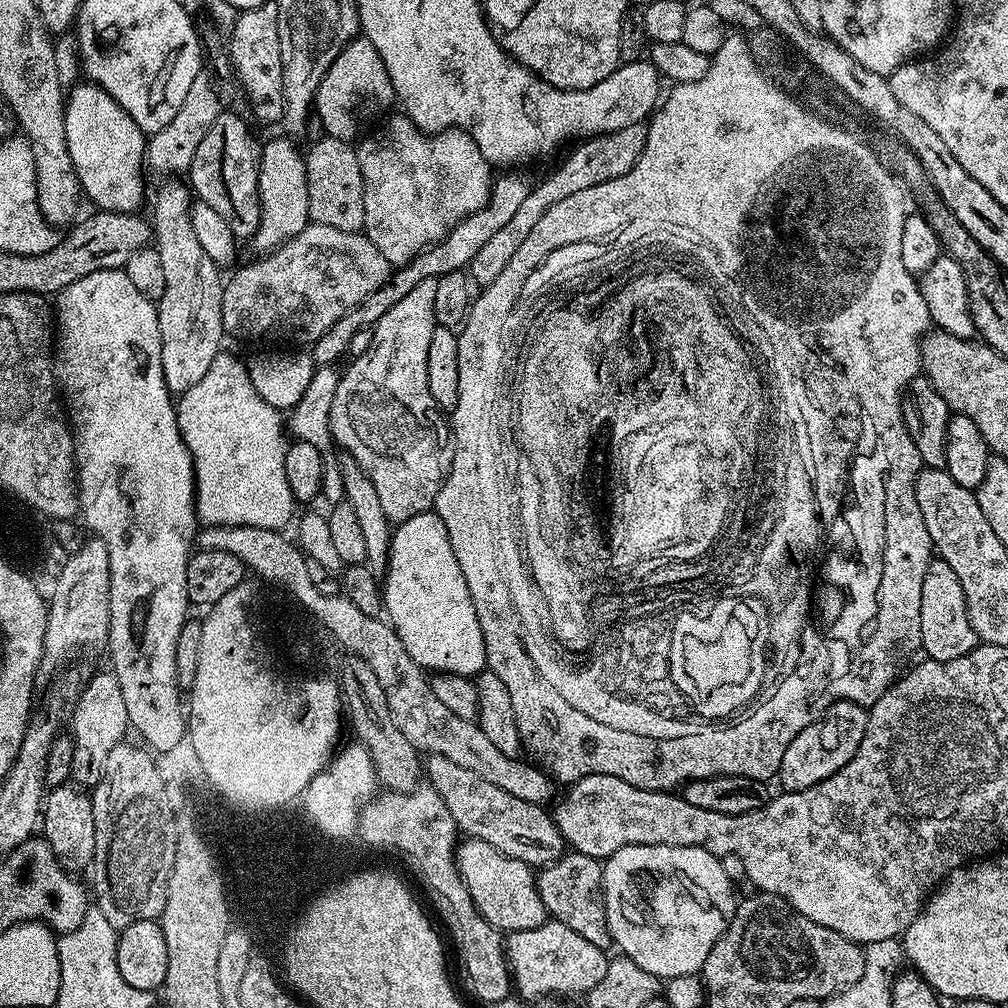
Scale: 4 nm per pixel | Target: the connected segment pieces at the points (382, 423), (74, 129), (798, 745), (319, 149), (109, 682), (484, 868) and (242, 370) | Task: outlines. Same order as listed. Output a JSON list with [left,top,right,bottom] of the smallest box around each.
[[329,279,456,522],[64,82,146,212],[778,700,868,792],[304,135,364,231],[70,670,129,786],[454,838,549,933],[175,350,294,530]]

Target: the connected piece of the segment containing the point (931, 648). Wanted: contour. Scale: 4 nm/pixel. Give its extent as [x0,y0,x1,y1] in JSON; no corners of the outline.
[918,558,978,660]

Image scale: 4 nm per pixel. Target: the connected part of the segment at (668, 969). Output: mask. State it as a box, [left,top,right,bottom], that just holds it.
[603,844,738,982]

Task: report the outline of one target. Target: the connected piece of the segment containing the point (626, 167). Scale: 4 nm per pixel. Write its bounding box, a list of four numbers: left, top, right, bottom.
[470,124,648,286]

